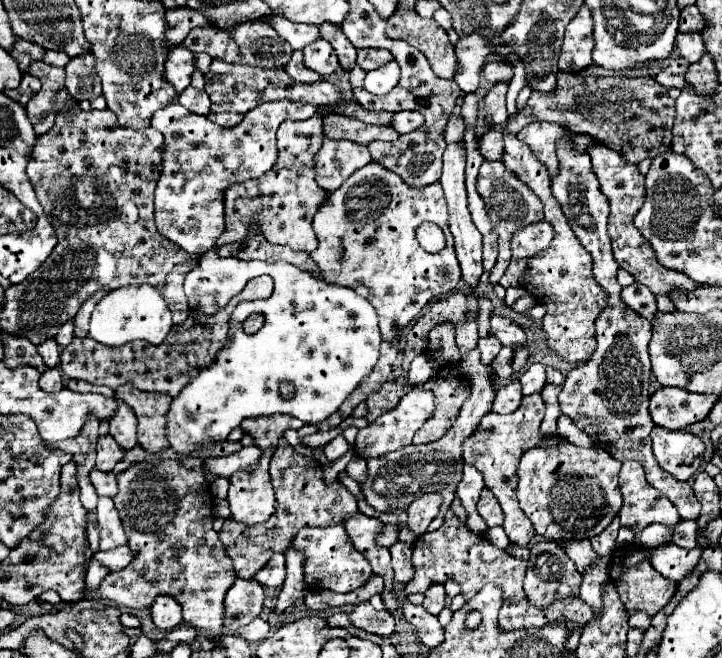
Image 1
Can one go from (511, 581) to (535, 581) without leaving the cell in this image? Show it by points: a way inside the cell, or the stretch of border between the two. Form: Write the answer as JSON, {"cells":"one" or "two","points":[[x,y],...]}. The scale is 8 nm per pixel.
{"cells":"two","points":[[527,561],[523,589],[528,602],[533,607],[545,610],[556,602],[571,599],[572,596],[578,596]]}

